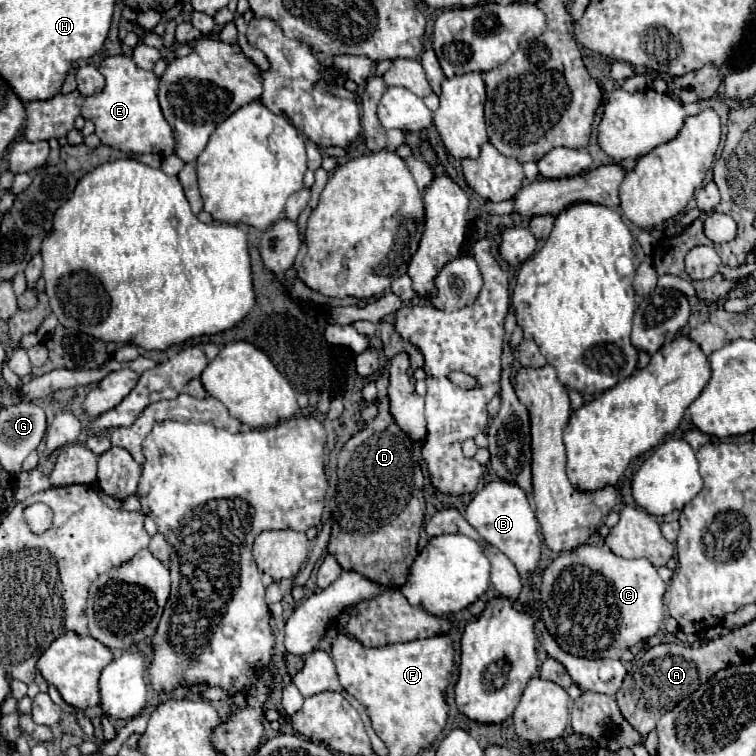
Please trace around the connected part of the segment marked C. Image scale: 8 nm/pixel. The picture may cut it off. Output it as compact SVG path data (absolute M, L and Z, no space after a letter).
M584 544L570 552L562 552L544 570L542 586L540 586L542 620L548 632L558 642L558 646L574 656L620 658L624 650L636 646L638 642L658 632L664 616L664 592L666 592L664 580L658 576L656 568L646 558L626 560L622 556L616 556L608 548Z

